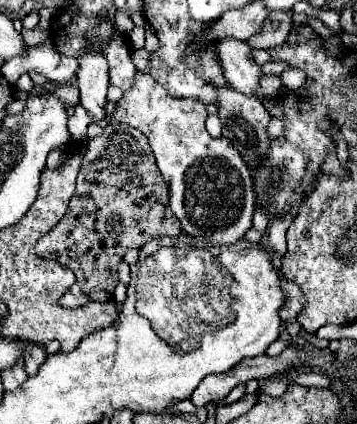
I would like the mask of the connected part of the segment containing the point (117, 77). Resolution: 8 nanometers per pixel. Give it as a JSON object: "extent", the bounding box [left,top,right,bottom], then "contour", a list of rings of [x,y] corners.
{"extent":[104,31,136,91],"contour":[[[114,31],[112,41],[104,47],[104,55],[110,65],[110,83],[120,87],[122,91],[128,91],[132,87],[132,79],[136,73],[136,67],[130,59],[130,51],[132,47],[120,31]]]}

